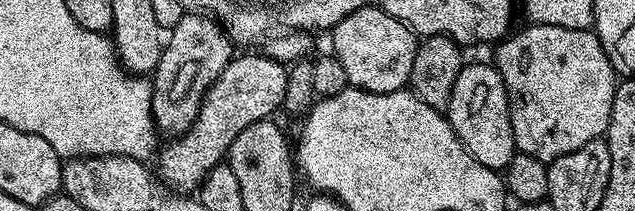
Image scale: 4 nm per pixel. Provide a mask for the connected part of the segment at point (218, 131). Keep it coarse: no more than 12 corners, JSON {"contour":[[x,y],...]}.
{"contour":[[233,56],[194,123],[159,150],[185,195],[283,106],[285,62]]}

